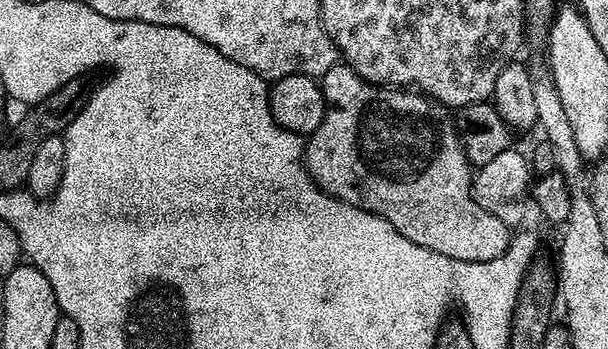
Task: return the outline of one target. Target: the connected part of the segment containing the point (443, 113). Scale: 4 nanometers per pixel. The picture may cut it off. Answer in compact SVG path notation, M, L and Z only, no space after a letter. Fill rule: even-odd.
M344 62L323 76L322 87L326 105L322 126L304 144L304 166L320 191L388 220L402 238L455 260L486 262L508 249L509 225L482 210L472 197L474 169L460 143L453 113L445 105L404 86L371 84Z

